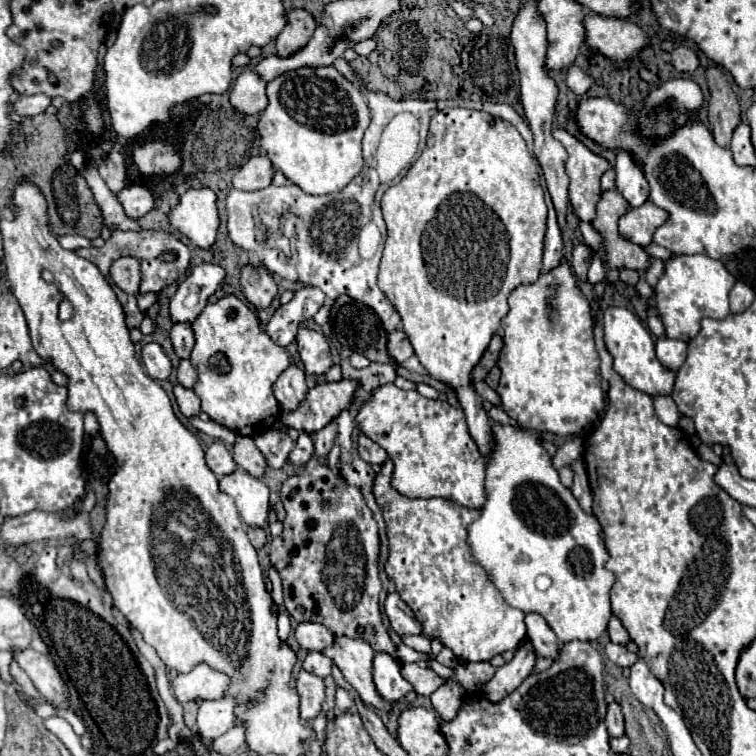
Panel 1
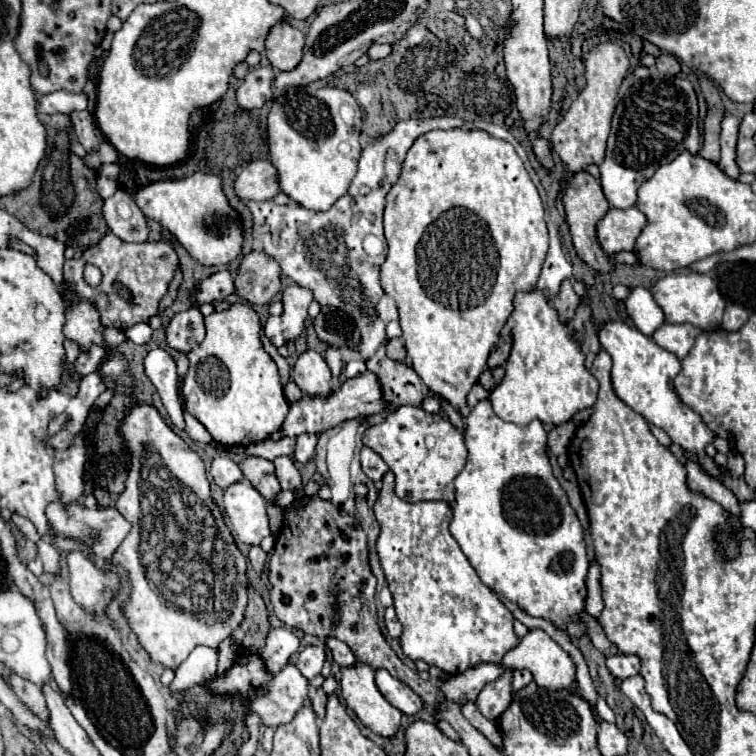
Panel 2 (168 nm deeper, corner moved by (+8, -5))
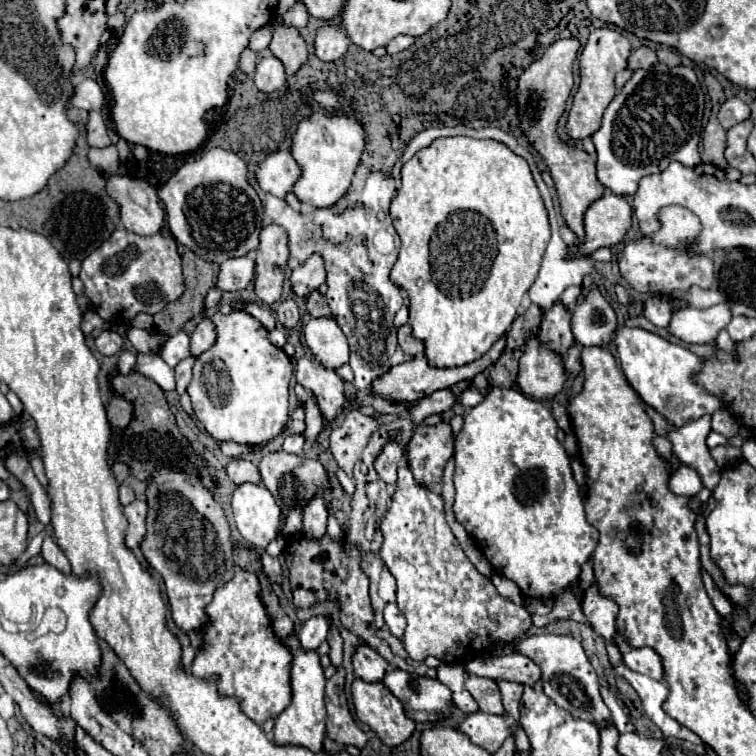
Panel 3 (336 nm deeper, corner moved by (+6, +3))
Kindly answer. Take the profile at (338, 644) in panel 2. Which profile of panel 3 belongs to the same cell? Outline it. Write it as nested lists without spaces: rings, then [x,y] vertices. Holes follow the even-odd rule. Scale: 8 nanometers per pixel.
[[[362,644],[356,650],[352,664],[356,676],[364,682],[382,682],[384,674],[390,668],[390,664],[384,662],[384,658],[380,658],[380,654],[376,654],[376,650],[372,650],[368,644]]]

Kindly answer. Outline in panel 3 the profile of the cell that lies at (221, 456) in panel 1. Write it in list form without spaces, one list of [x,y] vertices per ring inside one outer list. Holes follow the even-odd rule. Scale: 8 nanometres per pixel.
[[[244,458],[232,460],[232,462],[226,466],[226,472],[228,472],[228,476],[230,476],[238,486],[244,484],[244,482],[254,482],[254,484],[260,482],[260,472],[258,472],[256,464],[252,464],[250,460],[244,460]]]

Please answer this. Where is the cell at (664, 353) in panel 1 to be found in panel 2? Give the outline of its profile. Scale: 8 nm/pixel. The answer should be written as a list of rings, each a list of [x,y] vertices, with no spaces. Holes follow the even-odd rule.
[[[662,324],[650,338],[664,350],[672,352],[682,360],[694,344],[694,338],[700,334],[698,328],[688,324]]]

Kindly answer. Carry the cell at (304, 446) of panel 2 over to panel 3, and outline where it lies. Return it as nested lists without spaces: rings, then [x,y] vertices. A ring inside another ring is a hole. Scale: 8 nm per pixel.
[[[314,396],[304,404],[304,410],[306,410],[306,432],[304,432],[304,436],[306,436],[306,440],[316,440],[316,436],[324,428],[324,418],[320,414],[320,408],[318,408],[318,402]]]

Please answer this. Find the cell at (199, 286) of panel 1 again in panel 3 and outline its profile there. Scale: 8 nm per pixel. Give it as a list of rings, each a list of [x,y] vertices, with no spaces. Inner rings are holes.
[[[230,258],[220,266],[220,274],[218,274],[218,282],[216,286],[222,292],[238,292],[248,288],[248,284],[254,280],[254,268],[256,262],[254,258]]]

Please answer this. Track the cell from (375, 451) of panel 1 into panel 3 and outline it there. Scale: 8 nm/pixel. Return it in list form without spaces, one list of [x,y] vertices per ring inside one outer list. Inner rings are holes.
[[[386,444],[380,456],[376,458],[376,472],[386,484],[396,484],[396,470],[400,466],[400,458],[404,458],[400,444]]]

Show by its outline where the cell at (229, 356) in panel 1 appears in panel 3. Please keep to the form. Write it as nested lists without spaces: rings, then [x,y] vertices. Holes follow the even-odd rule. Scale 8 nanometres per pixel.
[[[234,310],[228,316],[216,312],[212,322],[218,332],[216,344],[196,358],[194,378],[188,386],[194,414],[214,440],[238,444],[270,442],[288,422],[292,360],[268,340],[266,328],[244,310]]]

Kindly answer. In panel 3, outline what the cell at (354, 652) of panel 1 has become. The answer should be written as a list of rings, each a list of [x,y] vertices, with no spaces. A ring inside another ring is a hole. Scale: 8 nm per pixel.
[[[356,678],[352,698],[358,720],[368,724],[386,746],[398,746],[414,732],[414,720],[404,714],[400,700],[382,682],[368,684]]]

